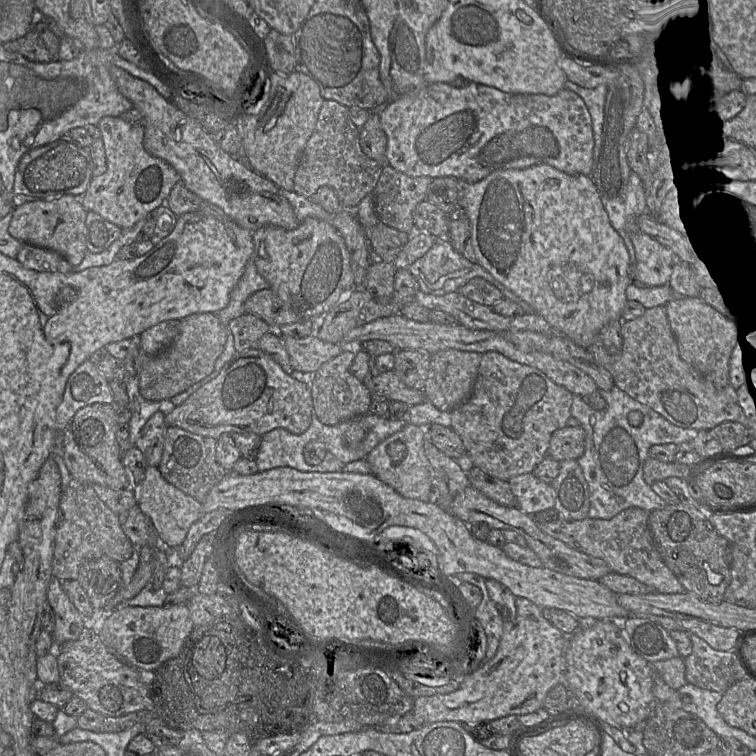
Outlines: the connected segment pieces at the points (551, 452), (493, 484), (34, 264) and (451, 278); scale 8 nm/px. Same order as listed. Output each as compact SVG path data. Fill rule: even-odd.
M580 425L556 430L551 436L547 455L559 462L577 460L585 451L585 436Z
M476 466L466 473L470 486L486 497L503 506L518 507L517 498L513 494L508 480L495 478Z
M22 243L16 260L26 269L36 272L70 273L72 266L55 251Z
M437 237L432 247L414 263L409 265L408 270L416 278L420 290L433 295L445 295L458 292L470 279L481 277L497 287L497 280L481 265L472 263L458 253L446 237Z

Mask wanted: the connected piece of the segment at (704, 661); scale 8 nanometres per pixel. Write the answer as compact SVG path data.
M694 633L690 634L690 639L693 650L685 658L688 683L724 693L734 683L747 678L734 650L716 650Z

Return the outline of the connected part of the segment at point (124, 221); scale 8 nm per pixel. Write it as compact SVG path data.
M103 117L97 124L103 140L106 170L91 179L81 197L81 205L107 221L126 229L163 205L173 186L181 180L178 172L166 161L154 157L143 147L144 128L125 122L120 117Z

